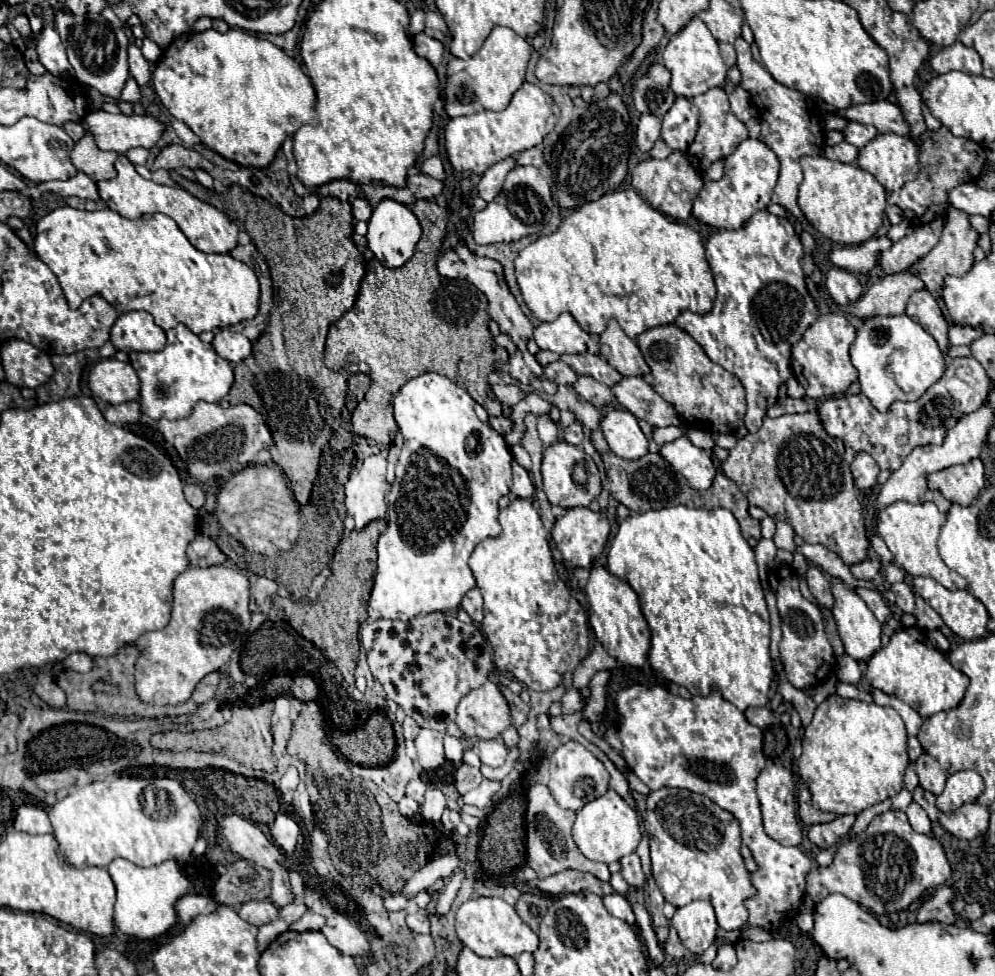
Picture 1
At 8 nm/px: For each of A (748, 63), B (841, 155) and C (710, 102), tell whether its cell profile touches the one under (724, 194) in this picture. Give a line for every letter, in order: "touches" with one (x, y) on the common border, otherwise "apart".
A: touches (778, 162)
B: apart
C: touches (735, 148)

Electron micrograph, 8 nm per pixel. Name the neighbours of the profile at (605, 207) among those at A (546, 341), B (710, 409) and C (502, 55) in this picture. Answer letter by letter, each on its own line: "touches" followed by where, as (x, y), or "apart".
A: touches (574, 320)
B: touches (652, 327)
C: apart

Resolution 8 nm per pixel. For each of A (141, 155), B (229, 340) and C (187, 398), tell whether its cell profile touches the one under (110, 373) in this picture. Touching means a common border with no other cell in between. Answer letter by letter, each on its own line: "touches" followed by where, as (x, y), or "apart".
A: apart
B: apart
C: touches (138, 378)

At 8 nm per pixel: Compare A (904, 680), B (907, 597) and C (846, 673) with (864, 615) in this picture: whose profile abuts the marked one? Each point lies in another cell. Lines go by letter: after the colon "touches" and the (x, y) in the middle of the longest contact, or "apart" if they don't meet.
A: touches (872, 655)
B: apart
C: touches (853, 659)

